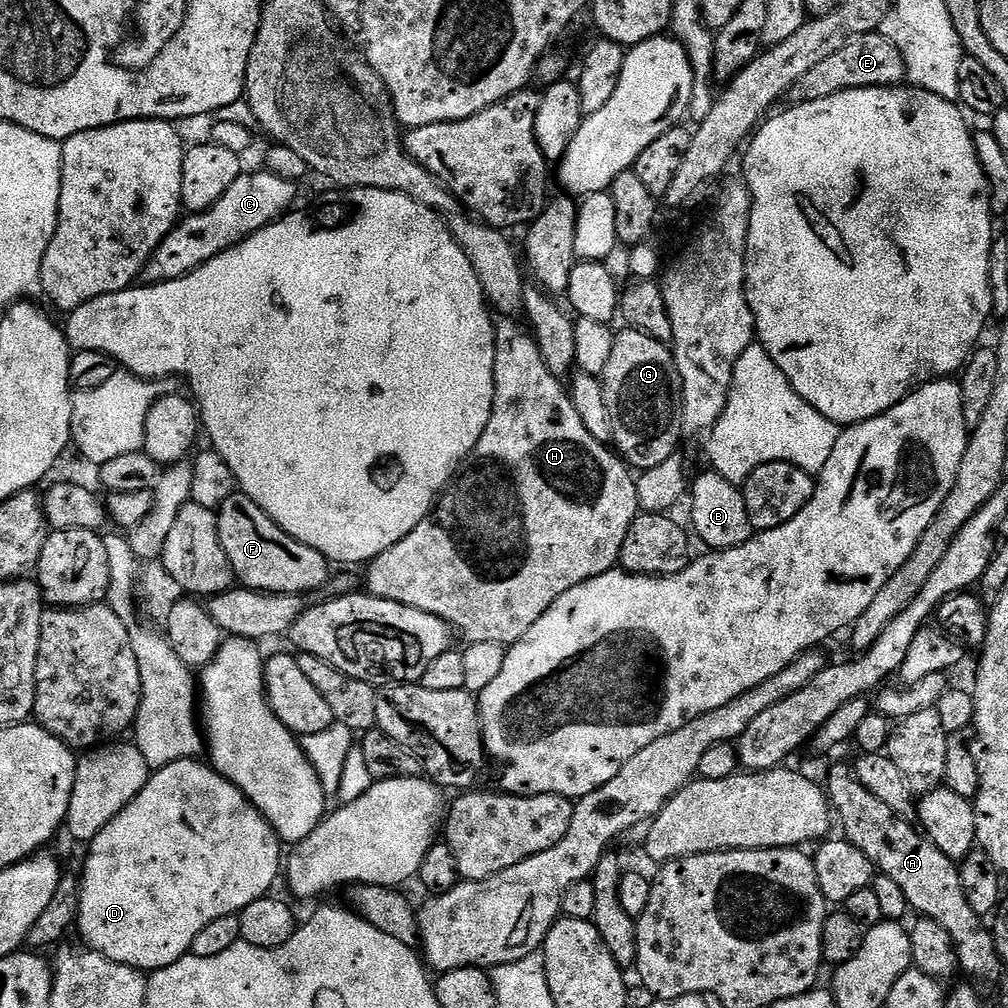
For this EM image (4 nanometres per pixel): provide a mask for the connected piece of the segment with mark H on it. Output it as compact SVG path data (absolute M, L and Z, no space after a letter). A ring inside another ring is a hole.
M500 318L495 321L496 326L496 349L494 350L494 402L492 403L492 413L490 422L486 422L486 430L482 430L482 438L474 446L471 459L463 465L462 471L449 483L448 487L440 493L433 509L428 513L402 542L390 546L382 554L378 554L367 565L368 588L367 595L377 596L390 602L405 604L411 608L422 610L426 614L432 614L442 619L451 626L457 633L465 636L465 641L477 644L478 642L498 642L505 646L517 644L550 610L550 606L566 590L574 590L582 582L590 578L598 578L602 574L613 571L617 567L622 542L626 542L626 534L630 526L636 520L641 511L636 480L630 471L629 465L605 441L596 440L586 426L582 426L582 418L578 418L578 410L574 410L574 402L571 395L566 391L561 381L550 370L546 370L546 362L542 362L542 354L527 327L521 326L517 319Z

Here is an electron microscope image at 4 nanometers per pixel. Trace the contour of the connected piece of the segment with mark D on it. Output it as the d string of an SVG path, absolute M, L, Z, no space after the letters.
M199 759L179 760L165 768L157 768L148 777L148 781L141 788L141 792L117 814L104 829L87 845L88 857L84 860L84 876L80 882L80 909L76 915L76 928L85 940L87 947L93 952L102 954L119 964L125 964L145 974L151 974L181 960L192 951L194 937L198 935L210 922L217 918L235 916L250 902L258 902L269 895L268 892L276 884L276 879L282 876L282 841L276 836L270 822L244 796L243 790L232 784L226 777L221 776L214 767L207 763L199 764Z

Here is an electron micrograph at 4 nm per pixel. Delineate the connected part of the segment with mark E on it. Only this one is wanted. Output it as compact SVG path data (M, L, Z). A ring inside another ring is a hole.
M880 31L870 34L858 34L842 50L830 54L818 66L813 66L807 74L802 74L787 92L787 99L792 104L818 102L818 98L830 98L830 94L838 94L842 90L858 90L878 86L879 88L894 88L903 85L906 80L906 69L902 54L898 54L898 46L890 42Z

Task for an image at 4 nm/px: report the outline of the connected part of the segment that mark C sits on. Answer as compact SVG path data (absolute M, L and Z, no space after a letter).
M266 170L245 171L207 212L185 215L177 223L172 233L154 250L143 270L143 279L150 284L160 284L164 280L177 280L195 268L201 268L218 254L238 246L285 215L295 205L292 203L296 200L296 190L296 184L286 182L286 178L278 178Z

